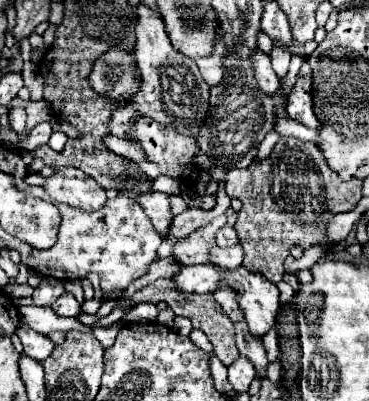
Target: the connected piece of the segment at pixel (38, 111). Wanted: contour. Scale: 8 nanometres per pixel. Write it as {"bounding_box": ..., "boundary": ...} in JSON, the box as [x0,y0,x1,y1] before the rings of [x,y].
{"bounding_box":[20,100,52,138],"boundary":[[[28,100],[26,102],[26,114],[28,114],[28,122],[26,122],[26,130],[20,134],[20,138],[24,138],[36,124],[46,122],[46,120],[52,120],[52,110],[46,104],[46,100],[40,100],[40,102]]]}

